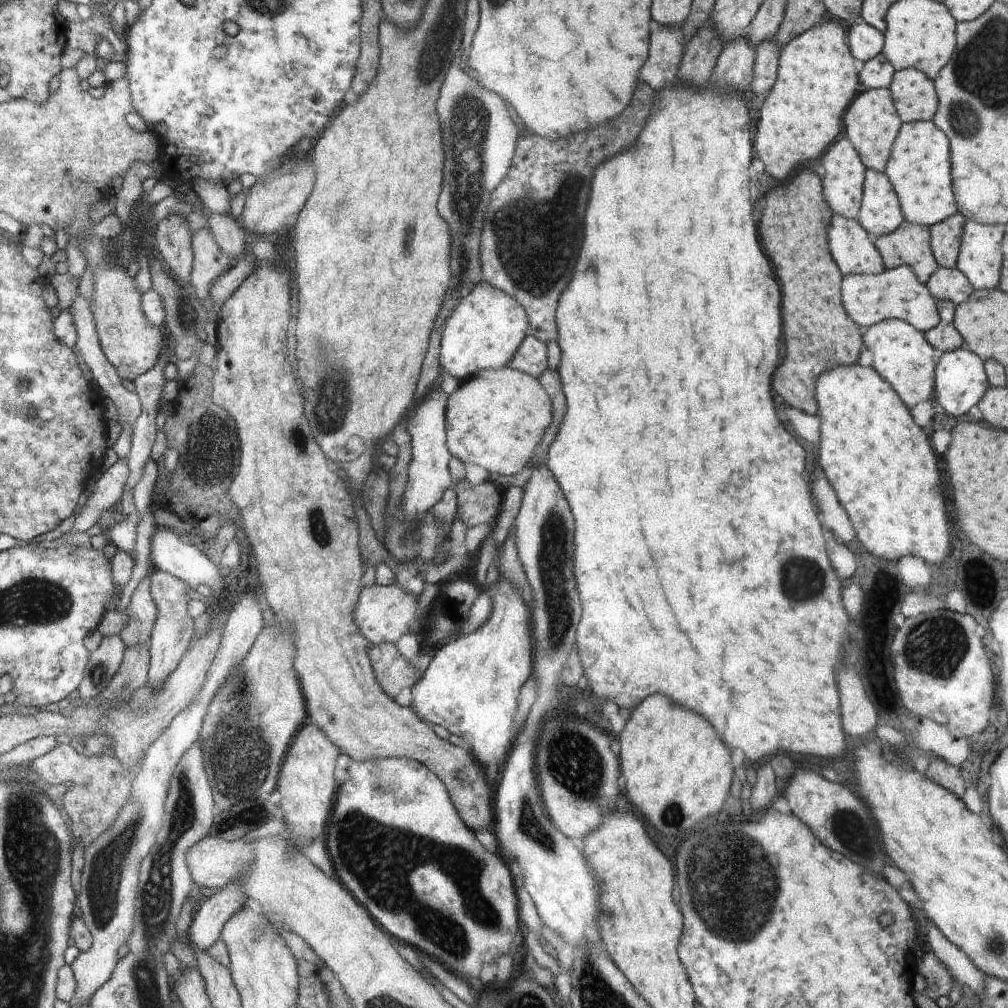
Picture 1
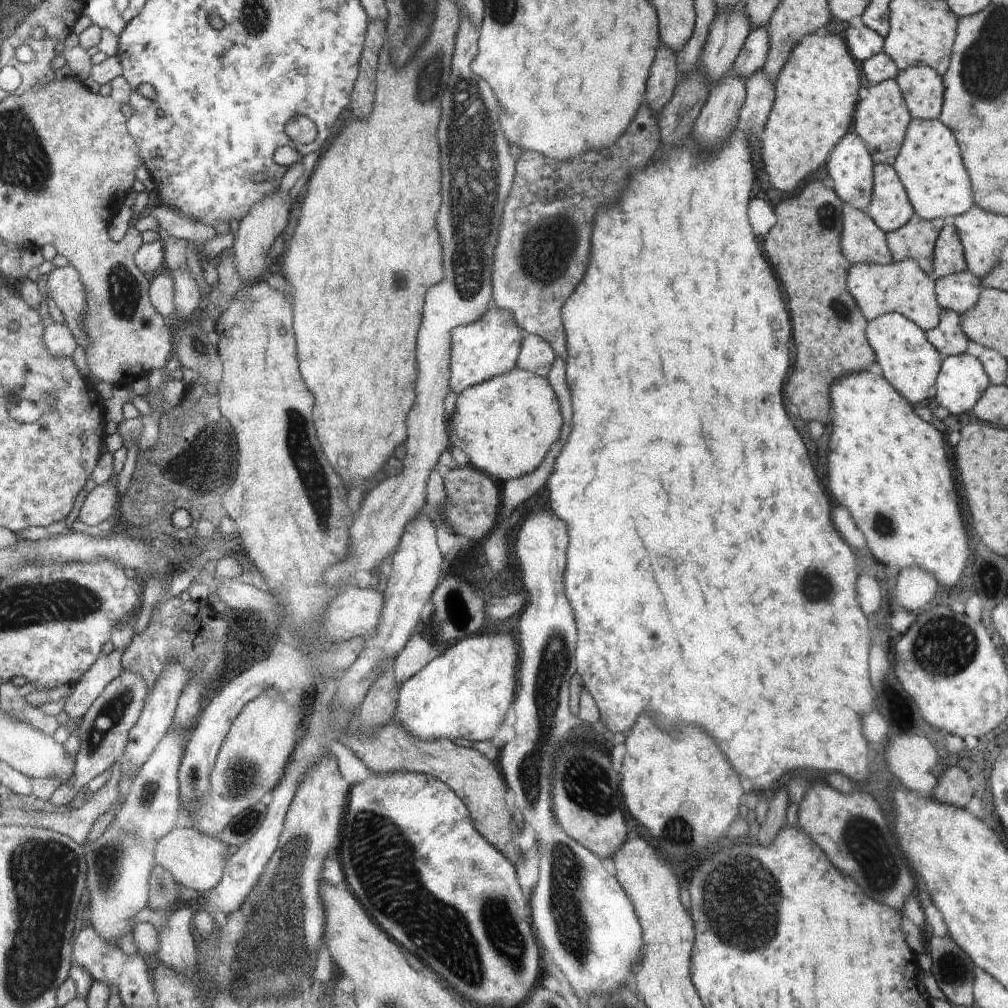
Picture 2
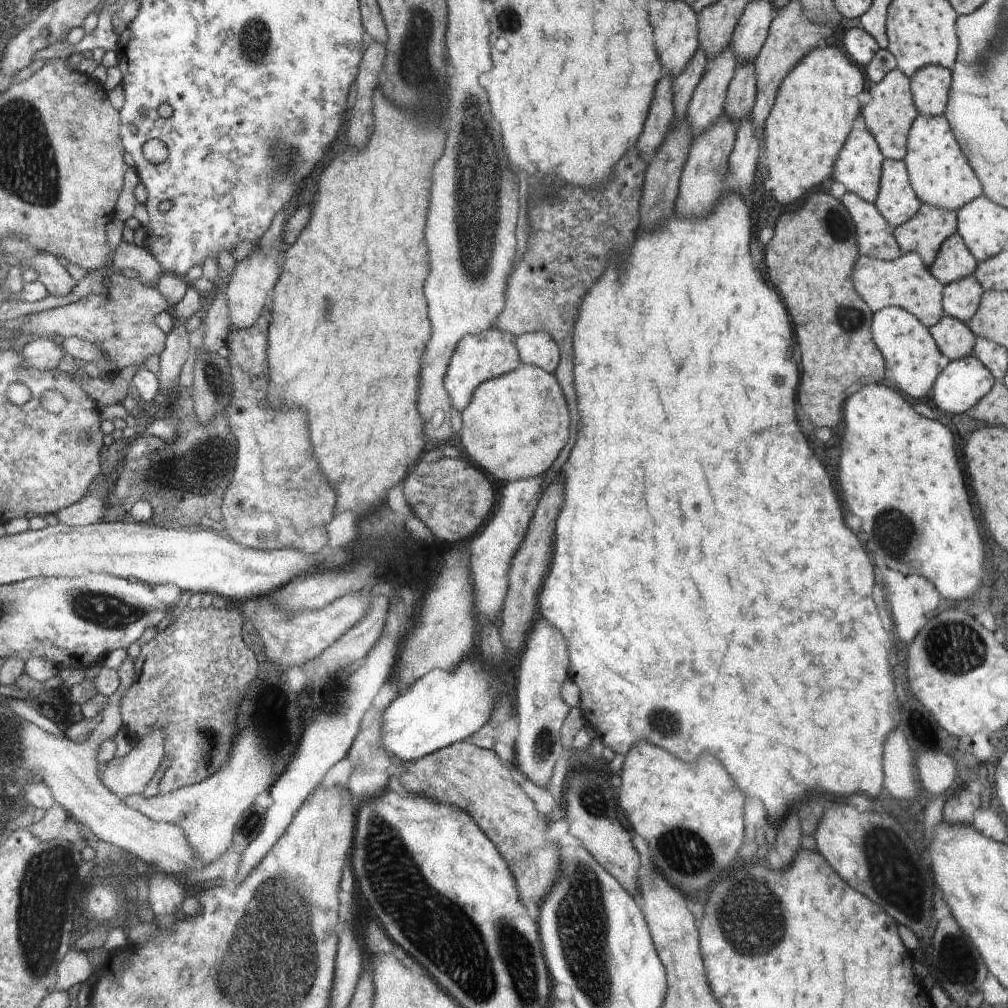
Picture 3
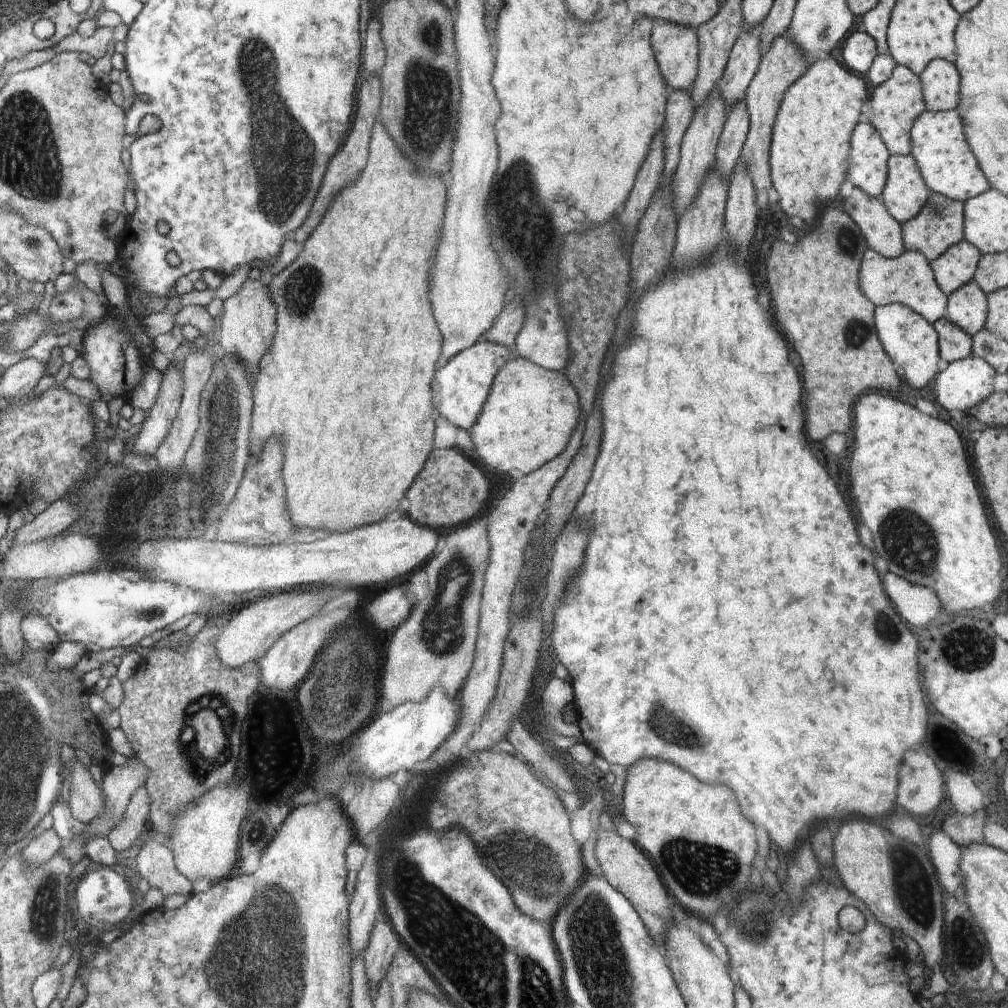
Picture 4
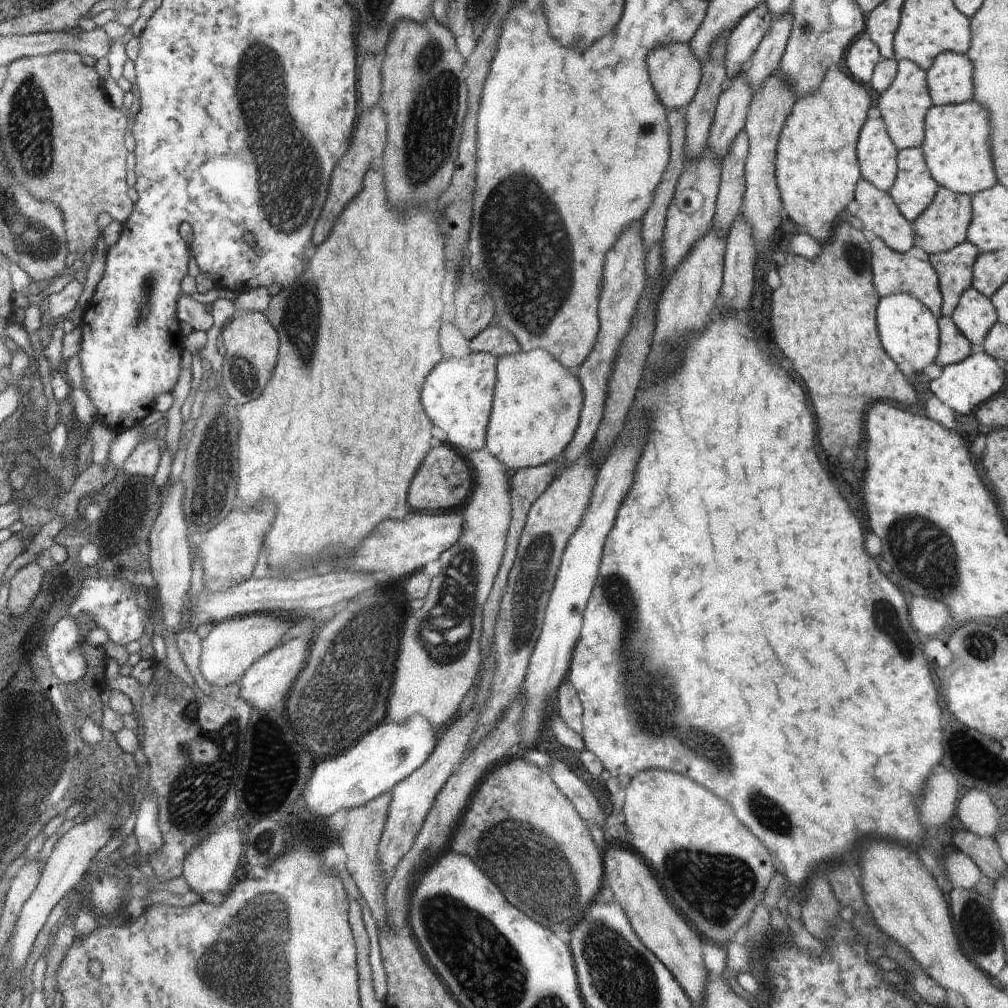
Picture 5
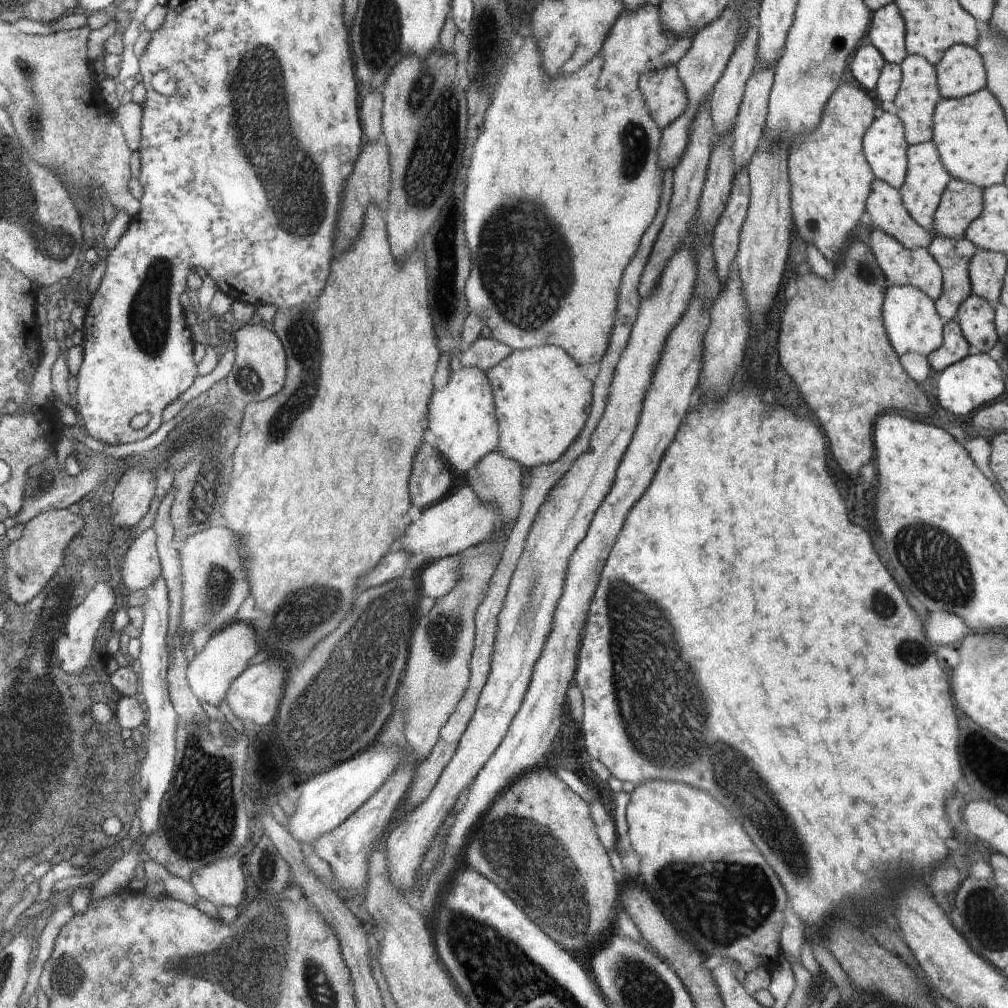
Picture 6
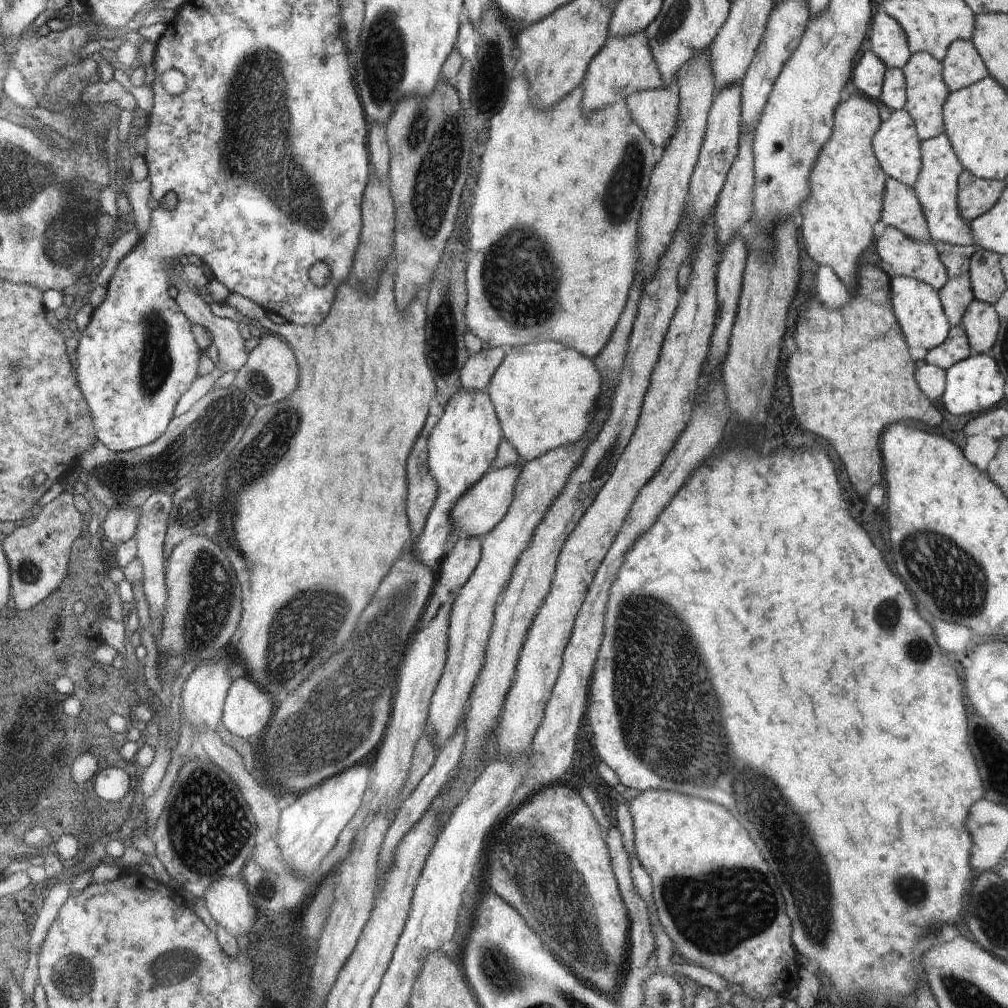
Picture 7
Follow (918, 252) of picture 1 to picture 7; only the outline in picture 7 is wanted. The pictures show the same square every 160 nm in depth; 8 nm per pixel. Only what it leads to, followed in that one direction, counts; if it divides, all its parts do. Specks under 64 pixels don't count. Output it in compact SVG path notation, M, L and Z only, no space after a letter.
M964 169L958 179L957 205L961 217L971 223L988 212L1006 188L1004 181L986 180Z

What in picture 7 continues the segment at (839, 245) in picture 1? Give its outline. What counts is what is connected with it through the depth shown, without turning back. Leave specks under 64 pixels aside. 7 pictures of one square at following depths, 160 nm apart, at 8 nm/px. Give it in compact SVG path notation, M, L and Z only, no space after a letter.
M887 177L884 187L881 218L884 224L902 231L908 238L930 243L927 222L912 187Z

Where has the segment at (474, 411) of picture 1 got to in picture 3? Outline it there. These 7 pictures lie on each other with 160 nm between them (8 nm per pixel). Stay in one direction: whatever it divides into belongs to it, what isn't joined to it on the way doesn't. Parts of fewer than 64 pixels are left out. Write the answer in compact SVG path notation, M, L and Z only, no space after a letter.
M522 363L516 370L486 381L486 386L474 394L474 406L470 406L470 410L463 410L459 435L465 450L463 455L470 457L482 470L487 470L500 484L540 477L552 468L561 450L569 444L572 436L571 413L571 405L565 398L558 378L540 367Z

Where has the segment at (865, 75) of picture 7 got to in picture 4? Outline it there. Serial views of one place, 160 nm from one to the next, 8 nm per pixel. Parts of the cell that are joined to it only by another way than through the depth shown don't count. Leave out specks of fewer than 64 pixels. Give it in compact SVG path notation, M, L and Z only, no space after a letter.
M856 31L846 39L842 48L845 64L856 74L866 75L878 54L877 42L866 31Z

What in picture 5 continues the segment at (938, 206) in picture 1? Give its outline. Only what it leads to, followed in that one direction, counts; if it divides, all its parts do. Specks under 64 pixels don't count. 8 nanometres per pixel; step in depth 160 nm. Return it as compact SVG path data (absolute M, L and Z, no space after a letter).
M980 103L932 105L924 117L925 135L920 148L933 179L955 193L975 195L997 183L991 153L989 113Z

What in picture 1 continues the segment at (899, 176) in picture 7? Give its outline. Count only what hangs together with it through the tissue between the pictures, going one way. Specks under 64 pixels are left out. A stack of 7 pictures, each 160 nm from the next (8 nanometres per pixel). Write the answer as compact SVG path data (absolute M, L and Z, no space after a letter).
M844 136L834 142L834 146L830 146L829 152L823 154L819 160L824 166L824 195L833 210L834 215L844 216L847 219L856 219L860 212L860 206L864 194L863 182L865 180L866 166L861 161L858 150Z

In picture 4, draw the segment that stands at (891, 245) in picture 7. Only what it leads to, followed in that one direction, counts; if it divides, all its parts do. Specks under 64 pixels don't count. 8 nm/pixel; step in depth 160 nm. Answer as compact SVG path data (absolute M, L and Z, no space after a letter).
M866 248L860 270L860 287L866 298L870 299L870 302L878 306L890 303L902 303L904 306L910 308L910 310L923 316L931 325L945 317L948 296L940 290L929 260L926 260L921 252L905 250L900 256L887 259L878 254L874 249Z

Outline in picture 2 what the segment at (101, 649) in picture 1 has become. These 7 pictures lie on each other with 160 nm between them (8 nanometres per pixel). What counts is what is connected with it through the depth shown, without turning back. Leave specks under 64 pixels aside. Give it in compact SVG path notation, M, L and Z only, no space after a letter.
M114 649L111 654L102 655L88 669L82 678L72 686L71 695L67 696L63 710L69 718L80 719L90 710L94 701L106 690L124 670L121 658L122 650Z

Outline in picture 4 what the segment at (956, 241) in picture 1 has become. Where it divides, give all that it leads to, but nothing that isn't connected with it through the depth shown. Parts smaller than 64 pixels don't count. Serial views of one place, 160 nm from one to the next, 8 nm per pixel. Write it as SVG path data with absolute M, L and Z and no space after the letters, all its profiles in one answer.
M966 239L954 243L938 258L930 261L936 282L944 294L952 294L975 275L981 252Z

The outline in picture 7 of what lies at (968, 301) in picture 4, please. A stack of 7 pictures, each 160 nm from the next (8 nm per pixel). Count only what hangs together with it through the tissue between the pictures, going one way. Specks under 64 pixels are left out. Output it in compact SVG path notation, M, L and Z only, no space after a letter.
M974 299L961 320L973 352L985 353L994 346L1001 321L994 305Z

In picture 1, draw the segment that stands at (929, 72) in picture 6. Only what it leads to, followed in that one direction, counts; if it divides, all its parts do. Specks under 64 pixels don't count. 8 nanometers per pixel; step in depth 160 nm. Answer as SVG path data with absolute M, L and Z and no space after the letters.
M865 88L864 92L858 95L857 100L850 104L845 114L846 134L844 137L853 142L867 170L884 173L892 145L902 125L903 122L894 106L890 89Z

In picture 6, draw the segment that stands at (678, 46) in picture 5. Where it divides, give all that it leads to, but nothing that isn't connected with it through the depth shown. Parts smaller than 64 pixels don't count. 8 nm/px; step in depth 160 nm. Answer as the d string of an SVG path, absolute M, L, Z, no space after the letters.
M676 63L662 70L642 73L639 85L659 127L672 124L689 109L688 91Z

